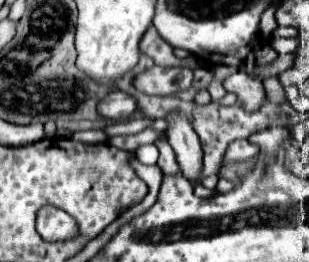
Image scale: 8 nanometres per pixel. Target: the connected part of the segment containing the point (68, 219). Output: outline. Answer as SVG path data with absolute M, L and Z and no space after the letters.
M42 206L38 210L36 228L38 228L38 234L48 242L68 240L68 238L74 238L78 232L74 218L54 206Z

